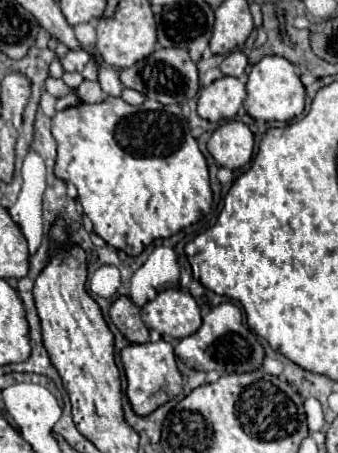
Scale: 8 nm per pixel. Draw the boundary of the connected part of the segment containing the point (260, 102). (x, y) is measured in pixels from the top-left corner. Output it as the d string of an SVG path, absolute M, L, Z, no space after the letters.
M268 55L260 59L248 75L246 91L248 97L244 101L244 109L252 119L290 121L304 111L304 85L296 73L296 67L284 57Z

